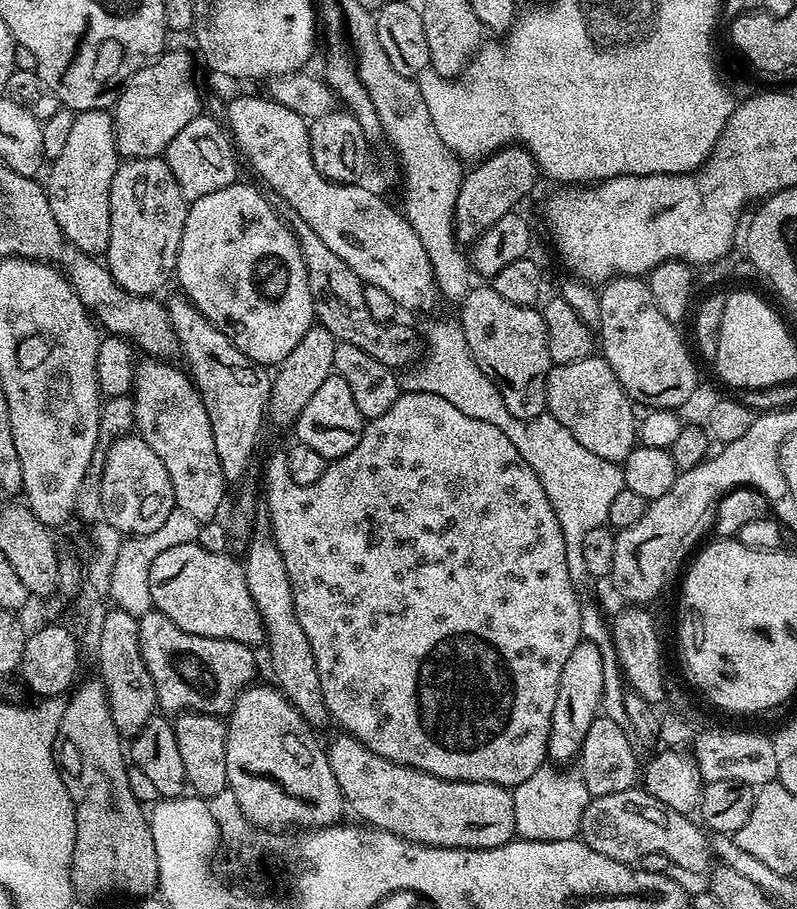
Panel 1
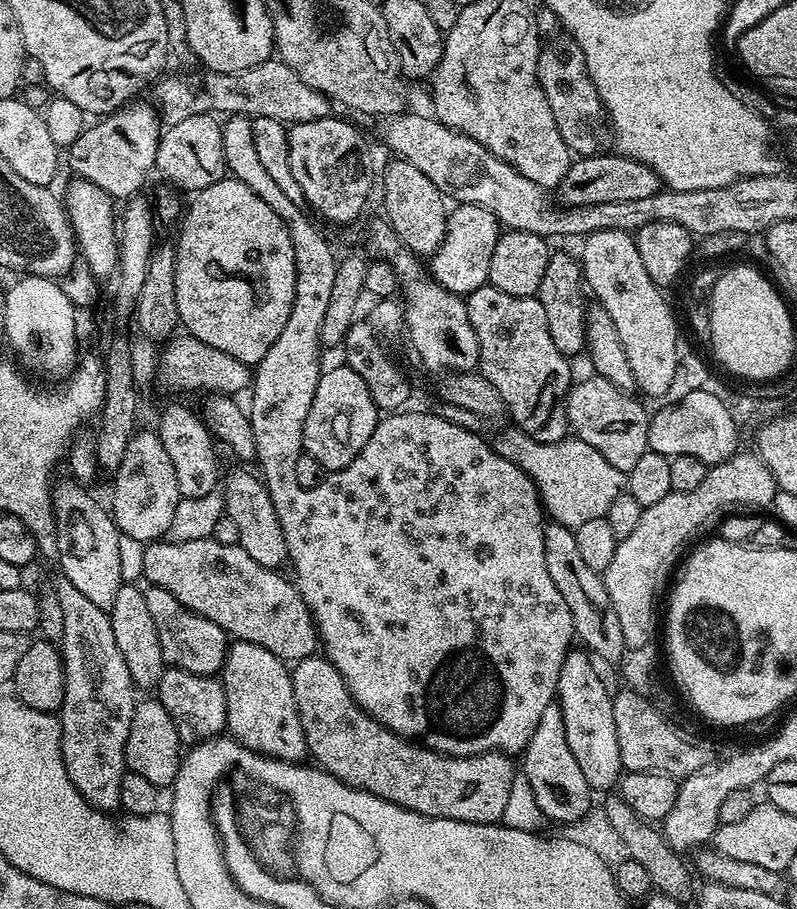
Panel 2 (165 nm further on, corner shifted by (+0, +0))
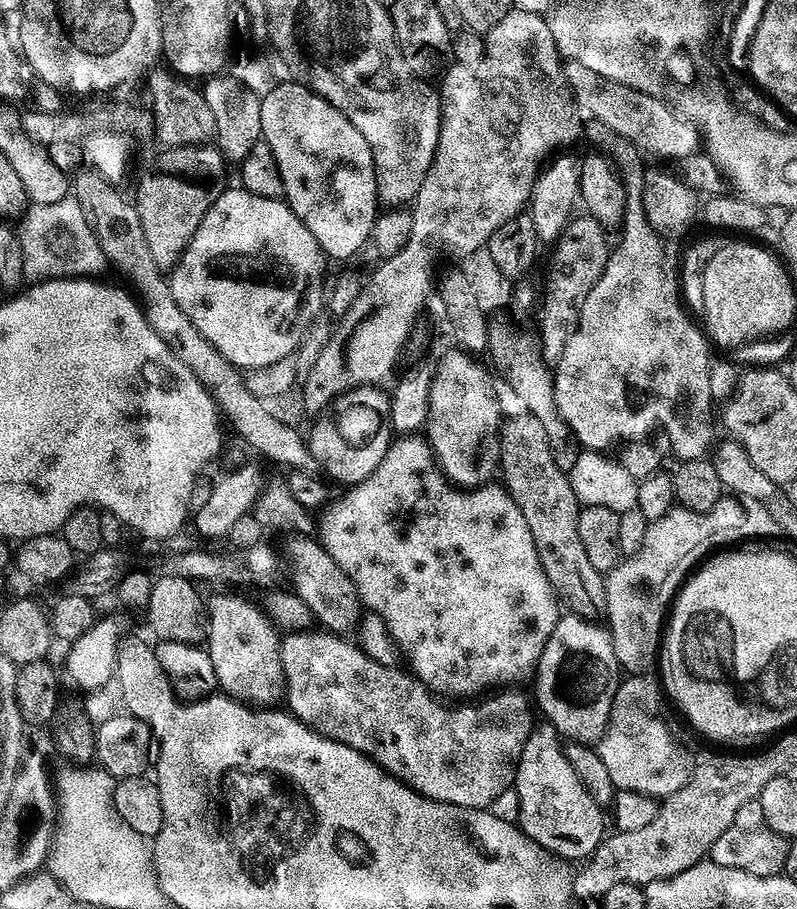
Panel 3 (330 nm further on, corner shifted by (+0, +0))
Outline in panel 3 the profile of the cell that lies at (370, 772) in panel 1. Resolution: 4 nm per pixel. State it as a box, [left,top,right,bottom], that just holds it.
[280,630,534,809]

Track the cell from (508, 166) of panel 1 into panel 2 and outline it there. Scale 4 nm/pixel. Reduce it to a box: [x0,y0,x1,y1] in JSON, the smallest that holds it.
[430,204,502,296]

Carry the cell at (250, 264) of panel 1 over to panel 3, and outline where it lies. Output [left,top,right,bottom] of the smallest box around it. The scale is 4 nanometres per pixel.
[170,186,326,370]

